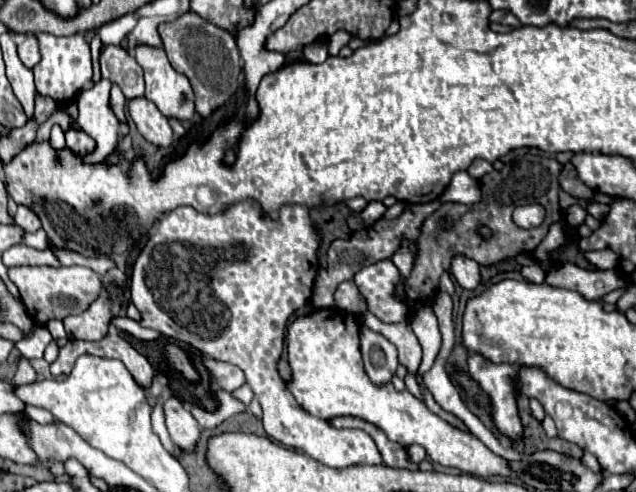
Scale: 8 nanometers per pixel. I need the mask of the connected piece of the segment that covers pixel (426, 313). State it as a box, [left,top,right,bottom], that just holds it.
[411,305,441,385]

